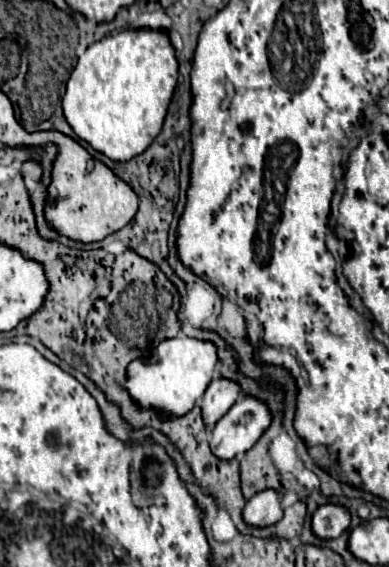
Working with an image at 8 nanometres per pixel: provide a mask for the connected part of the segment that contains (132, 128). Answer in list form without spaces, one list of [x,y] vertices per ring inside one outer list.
[[[128,30],[108,36],[78,58],[62,108],[76,136],[114,162],[142,154],[160,134],[178,76],[178,62],[162,30]]]

